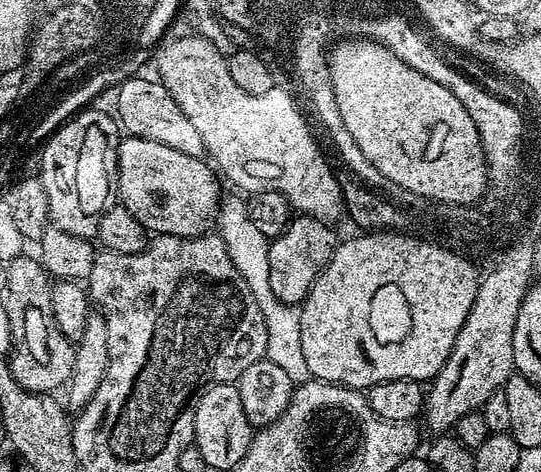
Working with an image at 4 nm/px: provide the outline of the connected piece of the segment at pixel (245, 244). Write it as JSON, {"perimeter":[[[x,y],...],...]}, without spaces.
{"perimeter":[[[231,198],[222,203],[222,214],[218,217],[218,229],[221,231],[223,243],[237,272],[247,281],[247,287],[252,297],[255,298],[257,308],[263,317],[265,332],[267,333],[268,358],[277,368],[285,372],[285,376],[291,378],[292,383],[302,384],[311,378],[309,368],[305,364],[305,352],[301,352],[301,316],[298,305],[286,306],[277,296],[273,296],[273,288],[269,288],[269,239],[261,236],[261,232],[253,225],[247,215],[247,202],[244,199]]]}

